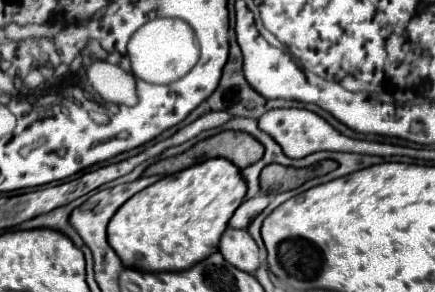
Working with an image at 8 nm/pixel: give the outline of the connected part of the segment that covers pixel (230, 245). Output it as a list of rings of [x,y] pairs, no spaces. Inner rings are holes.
[[[227,228],[225,234],[221,236],[219,252],[231,266],[239,270],[255,274],[255,270],[259,268],[259,248],[255,240],[249,238],[247,230]]]

